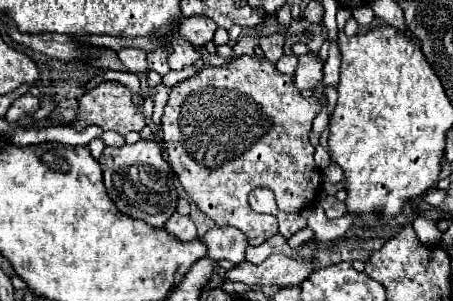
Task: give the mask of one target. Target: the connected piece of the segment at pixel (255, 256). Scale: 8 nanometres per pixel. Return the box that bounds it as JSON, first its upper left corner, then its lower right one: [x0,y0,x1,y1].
[246,241,274,263]

